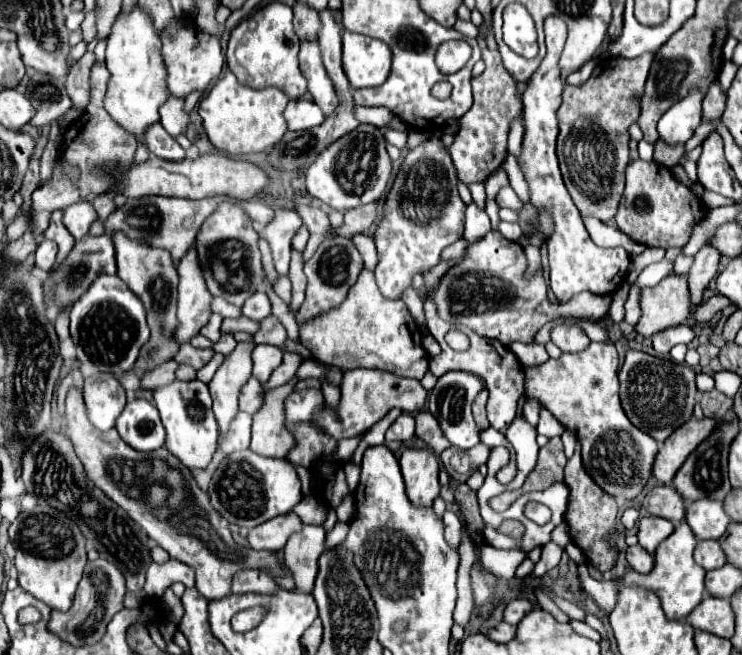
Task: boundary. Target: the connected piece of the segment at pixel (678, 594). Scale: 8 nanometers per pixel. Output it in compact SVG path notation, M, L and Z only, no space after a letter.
M682 521L674 533L660 543L660 547L654 553L654 569L648 575L640 575L632 569L626 569L624 573L624 583L640 583L652 591L656 591L656 595L662 601L662 609L666 613L668 619L686 619L704 599L704 567L700 567L694 561L694 549L698 545L696 535L692 533L692 529L688 527L686 521Z

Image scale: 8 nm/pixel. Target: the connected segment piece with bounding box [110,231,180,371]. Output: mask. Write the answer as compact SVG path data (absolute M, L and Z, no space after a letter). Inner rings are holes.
M112 233L110 235L116 249L116 263L118 263L118 277L138 295L142 301L146 313L148 313L148 325L152 331L150 341L140 351L140 359L136 361L136 371L152 371L164 361L170 361L174 353L178 351L178 343L172 339L172 331L176 329L176 267L172 263L172 257L164 249L156 249L148 243L136 243L134 239L128 239L124 233ZM154 349L154 353L150 353Z

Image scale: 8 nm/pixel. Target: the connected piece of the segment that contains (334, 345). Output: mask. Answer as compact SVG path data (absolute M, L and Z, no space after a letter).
M362 269L356 285L348 293L348 299L340 307L300 327L300 341L302 339L302 345L312 351L314 359L336 365L340 369L384 369L412 379L422 379L428 371L430 355L422 345L416 343L418 329L412 315L400 299L390 301L380 295L374 271L368 269Z

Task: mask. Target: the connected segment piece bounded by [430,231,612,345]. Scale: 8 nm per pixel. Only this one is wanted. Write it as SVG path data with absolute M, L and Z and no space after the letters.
M488 231L484 239L468 243L462 259L448 269L440 283L432 289L432 303L438 315L452 325L466 325L478 335L496 339L504 345L514 341L532 343L536 331L559 317L592 317L601 319L612 301L610 295L582 292L568 303L550 303L546 297L546 283L542 273L532 281L524 281L526 257L518 243L504 239L498 231Z

